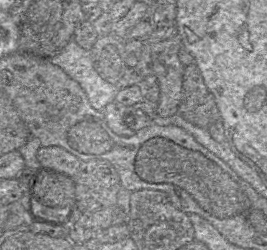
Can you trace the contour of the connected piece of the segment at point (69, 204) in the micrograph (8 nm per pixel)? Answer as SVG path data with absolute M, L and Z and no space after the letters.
M43 169L38 170L31 197L47 207L67 208L72 212L76 208L75 182Z

